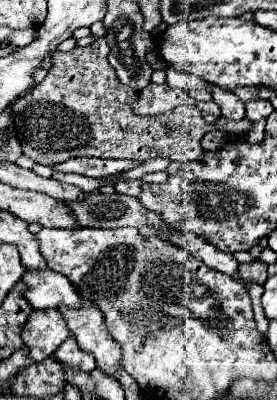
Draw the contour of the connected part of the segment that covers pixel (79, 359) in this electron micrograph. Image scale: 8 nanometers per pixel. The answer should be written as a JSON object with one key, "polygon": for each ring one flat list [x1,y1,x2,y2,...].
{"polygon":[[67,339,57,351,55,351,55,357,71,367,73,371,85,371,85,373,91,373,95,369,95,359,93,355,87,355,77,343,75,339]]}

